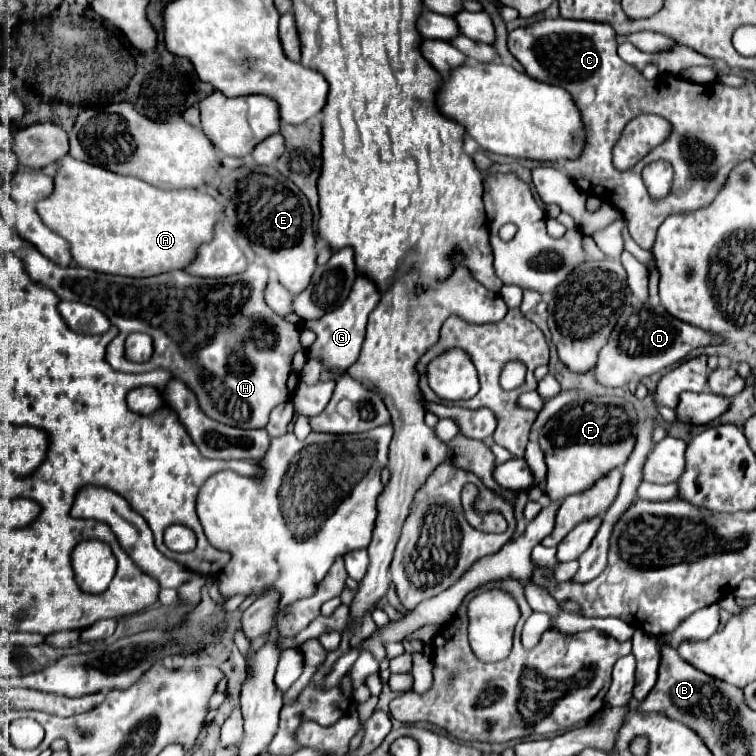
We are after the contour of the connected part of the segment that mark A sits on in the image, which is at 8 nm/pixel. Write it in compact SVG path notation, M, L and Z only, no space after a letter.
M66 155L60 159L56 169L54 191L46 197L46 201L38 201L34 209L46 227L70 243L70 255L80 267L124 277L152 277L166 271L184 269L194 257L196 247L212 239L222 205L206 192L205 187L158 189L136 177L116 175L104 167L96 167Z

